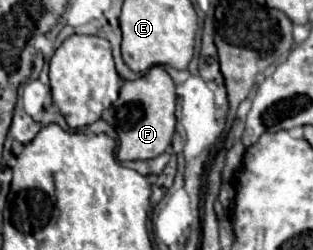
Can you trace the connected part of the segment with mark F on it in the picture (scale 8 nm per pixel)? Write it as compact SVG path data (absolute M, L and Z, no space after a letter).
M151 67L143 77L135 81L125 81L119 89L119 99L115 103L115 131L119 137L117 159L153 159L171 145L175 133L175 83L163 67Z

